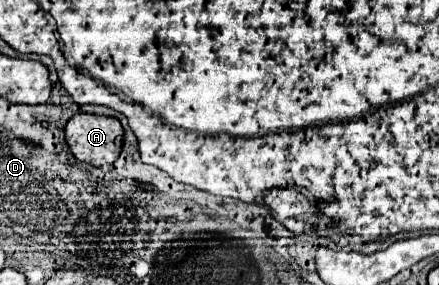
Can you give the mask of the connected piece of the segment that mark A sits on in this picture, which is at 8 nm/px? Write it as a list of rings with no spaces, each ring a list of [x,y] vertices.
[[[75,114],[65,134],[75,158],[93,166],[113,164],[123,146],[123,126],[111,116]]]

